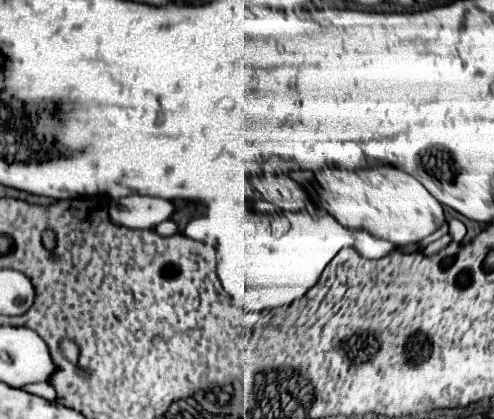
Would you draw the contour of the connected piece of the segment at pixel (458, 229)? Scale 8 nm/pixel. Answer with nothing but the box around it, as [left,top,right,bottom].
[448,219,466,241]

